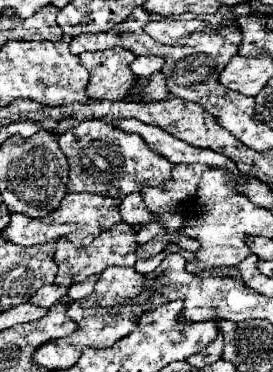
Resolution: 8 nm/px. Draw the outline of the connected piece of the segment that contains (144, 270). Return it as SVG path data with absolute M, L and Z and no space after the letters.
M157 254L155 258L149 258L149 260L137 260L135 270L147 276L147 274L149 274L149 270L155 270L155 266L159 266L159 264L161 264L161 254Z

